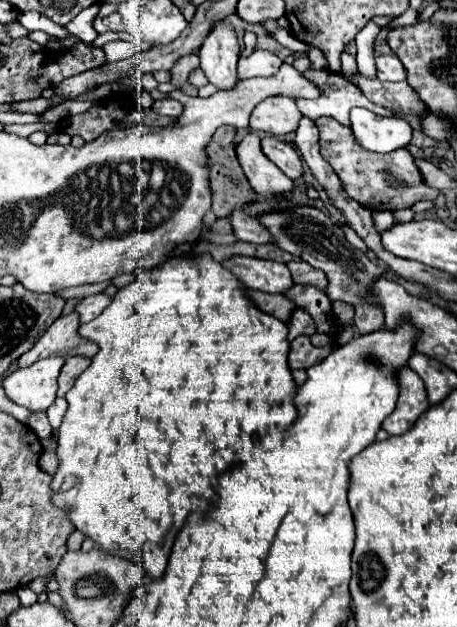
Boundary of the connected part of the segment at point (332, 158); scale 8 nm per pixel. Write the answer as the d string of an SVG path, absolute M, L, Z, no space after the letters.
M322 117L316 119L316 127L320 129L320 153L322 157L332 165L336 175L342 181L342 187L350 199L356 199L360 205L366 209L386 209L386 211L396 211L396 209L406 209L412 205L408 197L402 197L400 187L408 185L422 185L424 179L418 171L416 159L410 155L406 149L390 151L390 153L372 153L362 149L356 143L356 137L352 135L352 129L338 123L332 117Z

